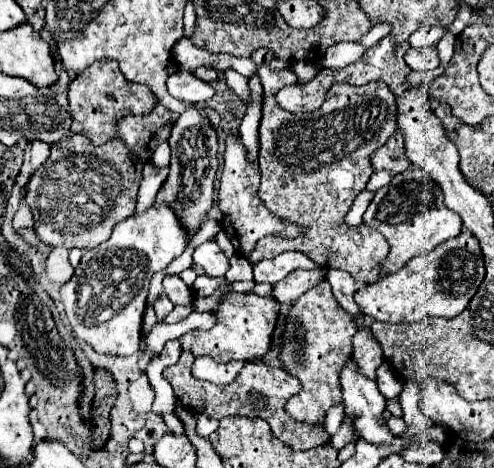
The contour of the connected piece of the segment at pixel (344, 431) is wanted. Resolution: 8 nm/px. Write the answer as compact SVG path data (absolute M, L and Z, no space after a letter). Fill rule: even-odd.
M345 417L345 419L341 421L339 431L337 431L335 435L331 435L331 445L333 445L335 449L341 449L341 447L345 447L347 443L351 443L355 437L357 437L357 433L355 433L355 427L351 425L351 417Z

